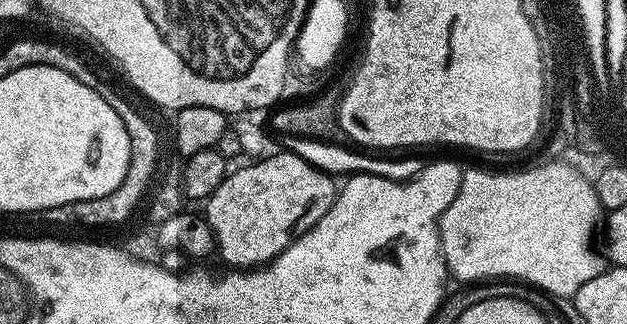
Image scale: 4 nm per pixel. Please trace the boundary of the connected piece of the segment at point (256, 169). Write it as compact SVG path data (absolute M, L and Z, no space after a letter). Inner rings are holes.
M283 150L246 162L235 172L233 169L204 204L205 218L214 231L217 255L230 263L227 265L238 268L261 266L274 260L295 236L312 230L328 214L336 195L334 182L333 175Z

